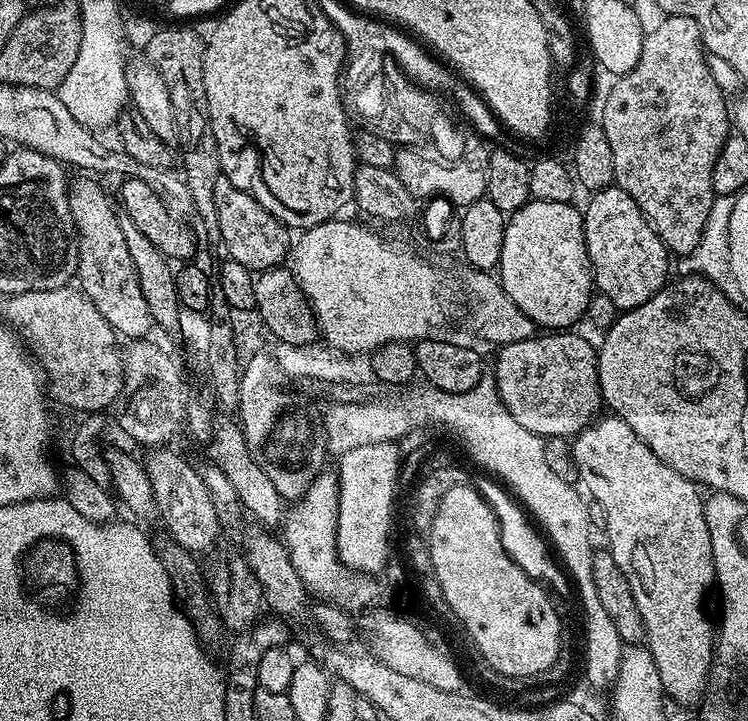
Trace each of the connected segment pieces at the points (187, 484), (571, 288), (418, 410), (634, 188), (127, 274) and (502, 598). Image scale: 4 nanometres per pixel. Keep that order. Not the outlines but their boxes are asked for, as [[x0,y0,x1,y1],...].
[[144,452,220,554],[498,199,594,330],[312,374,590,569],[605,15,730,258],[68,179,154,341],[430,487,557,678]]

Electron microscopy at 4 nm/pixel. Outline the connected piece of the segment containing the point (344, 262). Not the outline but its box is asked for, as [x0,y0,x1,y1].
[286,218,444,354]

